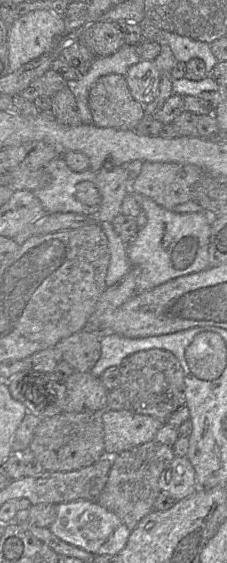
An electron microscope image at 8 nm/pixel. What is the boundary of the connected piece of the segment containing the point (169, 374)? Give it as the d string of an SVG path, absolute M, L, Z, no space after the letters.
M150 349L134 353L121 362L119 388L125 395L125 408L137 414L163 420L185 405L182 367L169 351Z

